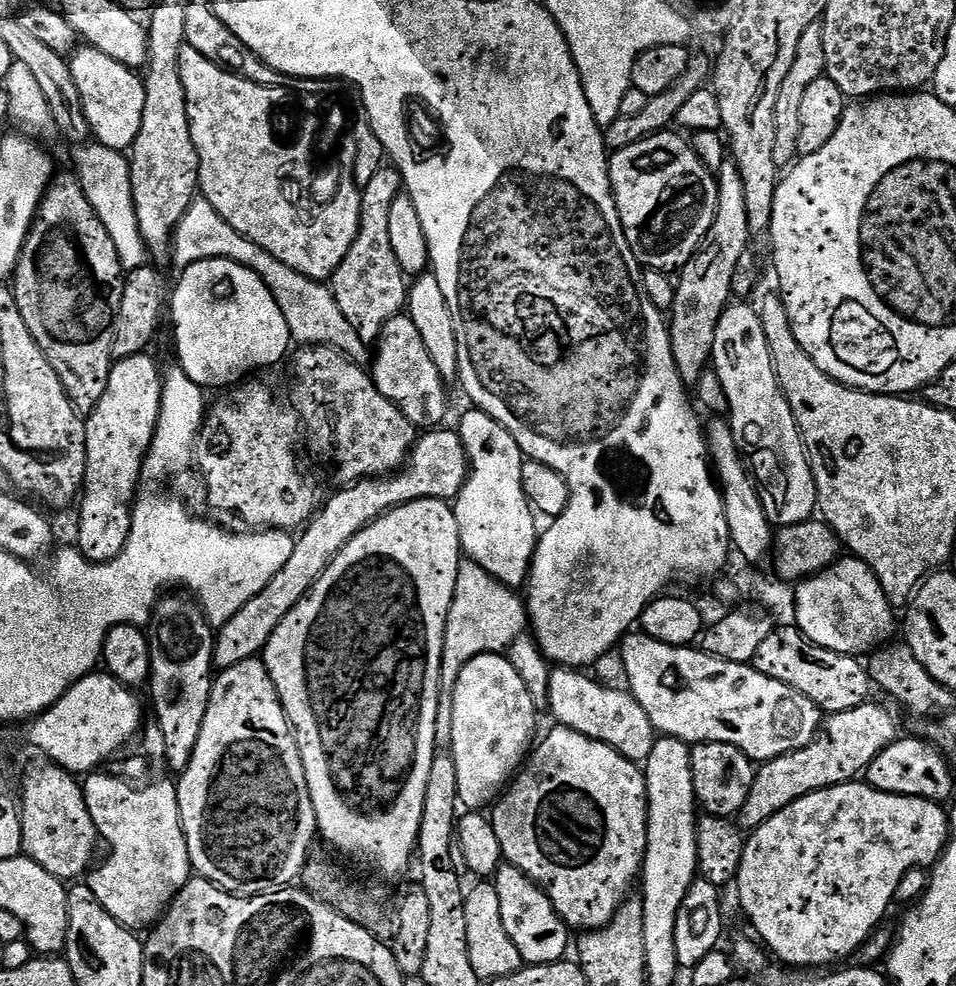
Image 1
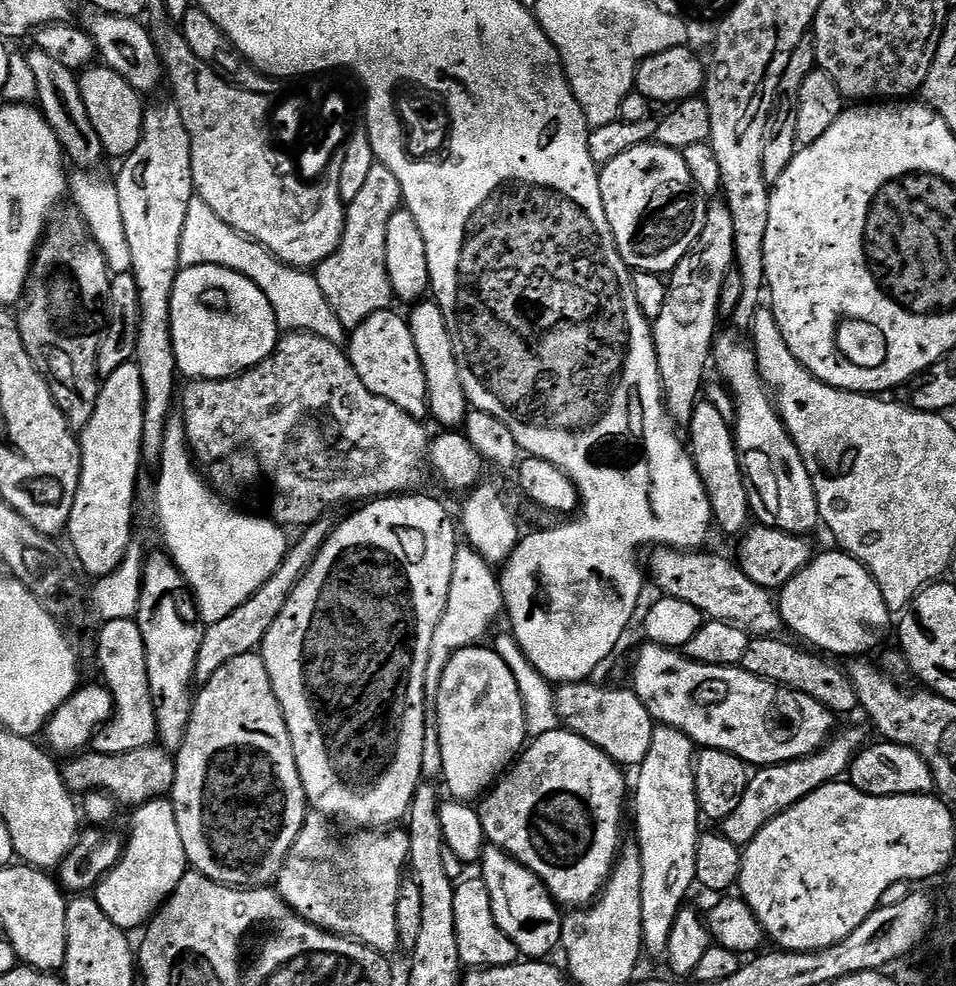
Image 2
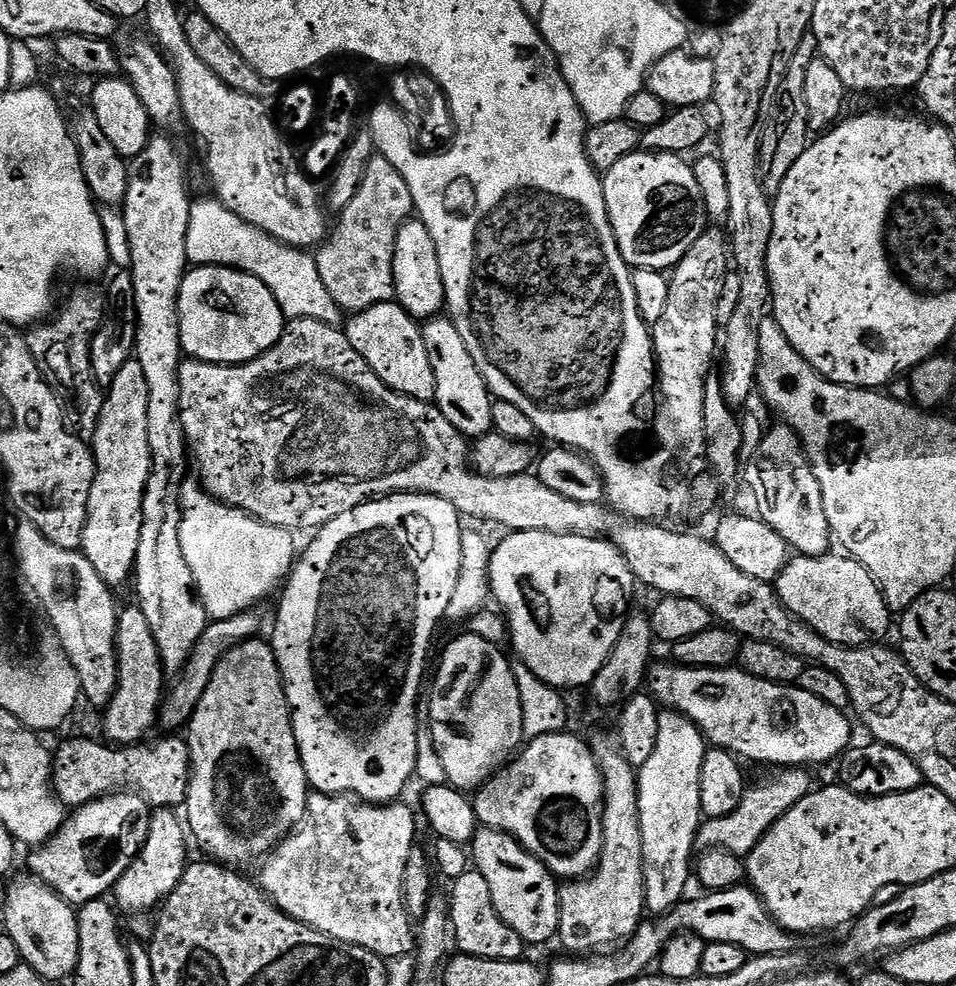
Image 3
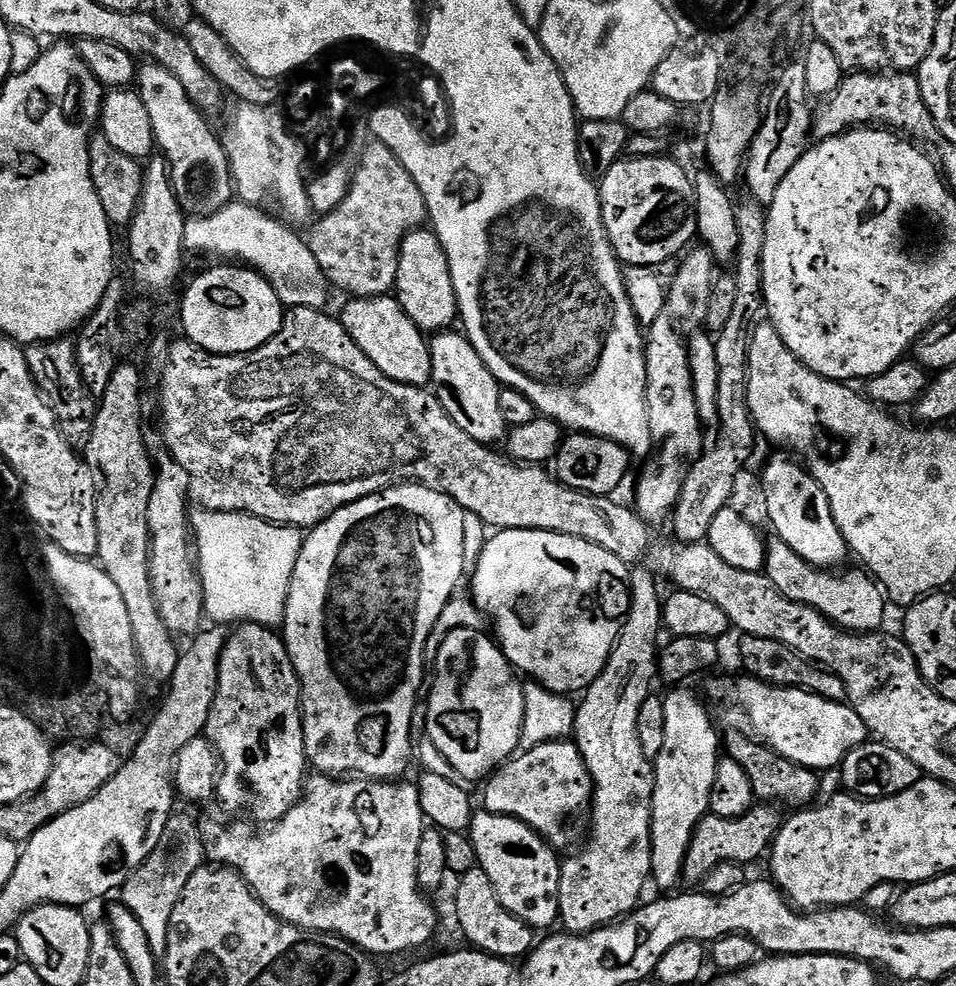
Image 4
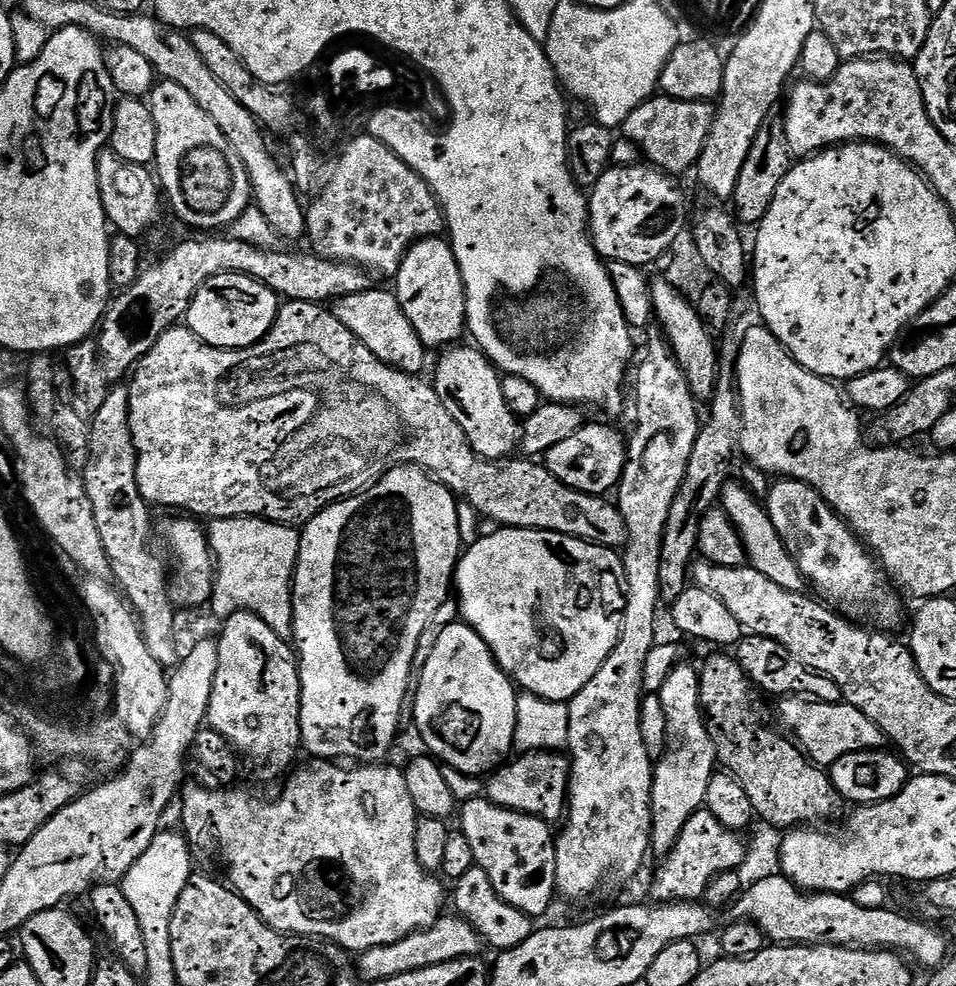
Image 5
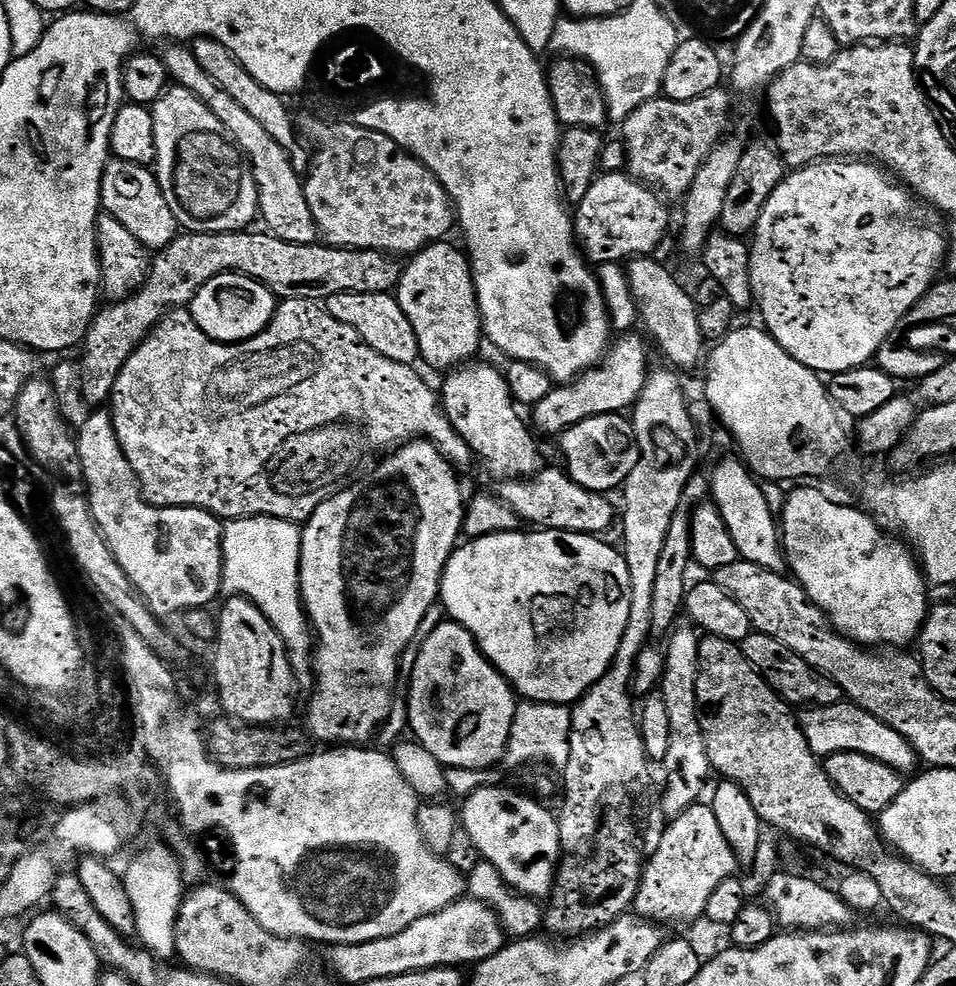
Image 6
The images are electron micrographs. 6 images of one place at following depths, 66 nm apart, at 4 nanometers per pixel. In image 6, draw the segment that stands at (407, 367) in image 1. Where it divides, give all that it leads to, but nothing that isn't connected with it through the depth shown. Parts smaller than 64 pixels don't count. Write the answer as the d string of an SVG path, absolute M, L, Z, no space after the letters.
M386 292L334 294L327 300L326 307L335 320L358 330L361 342L373 348L378 354L382 354L382 358L390 358L390 362L411 365L420 360L420 347L414 334L414 326L410 326L410 318L406 318L395 295Z

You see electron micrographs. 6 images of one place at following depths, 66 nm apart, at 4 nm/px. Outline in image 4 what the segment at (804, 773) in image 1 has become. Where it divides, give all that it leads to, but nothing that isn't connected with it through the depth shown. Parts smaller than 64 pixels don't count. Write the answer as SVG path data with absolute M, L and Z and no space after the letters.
M760 802L746 815L736 816L732 820L711 814L705 816L696 827L696 833L692 835L692 844L685 855L683 879L700 882L710 874L710 870L720 864L749 866L748 864L754 863L760 855L763 857L771 849L782 823L782 816L775 811L779 812L771 803Z

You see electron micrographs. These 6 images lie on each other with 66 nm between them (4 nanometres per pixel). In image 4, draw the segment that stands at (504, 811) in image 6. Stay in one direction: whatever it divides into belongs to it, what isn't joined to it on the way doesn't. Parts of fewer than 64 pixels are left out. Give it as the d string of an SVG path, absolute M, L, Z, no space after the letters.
M483 810L473 811L470 833L472 832L472 848L476 851L475 863L484 871L486 878L494 886L494 894L498 894L498 902L514 918L526 922L533 930L548 928L560 918L560 903L558 902L558 882L560 881L560 866L562 863L557 849L552 848L533 828L524 822L509 816L494 814Z

